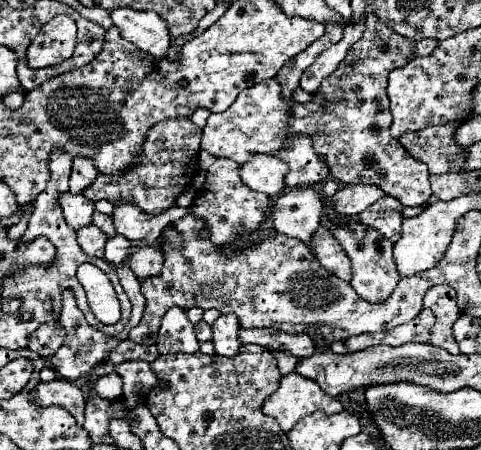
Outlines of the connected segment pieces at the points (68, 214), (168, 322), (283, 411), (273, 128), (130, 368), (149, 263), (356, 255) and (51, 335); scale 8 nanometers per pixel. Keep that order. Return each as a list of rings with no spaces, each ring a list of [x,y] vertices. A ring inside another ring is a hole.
[[[71,192],[61,194],[59,202],[61,202],[67,224],[73,230],[79,230],[79,228],[91,224],[91,216],[95,212],[95,206],[93,206],[93,202],[87,202],[87,198],[83,194],[77,194],[77,196]]]
[[[173,306],[167,310],[161,322],[161,330],[157,336],[157,350],[161,354],[175,354],[175,352],[185,352],[185,354],[195,354],[199,352],[199,342],[195,338],[193,324],[187,318],[185,310],[179,310]]]
[[[295,372],[283,376],[279,390],[273,392],[263,404],[263,414],[275,418],[285,432],[289,432],[303,416],[313,414],[315,410],[335,414],[343,410],[343,406],[337,398],[327,396],[317,382]]]
[[[369,14],[365,18],[365,32],[363,36],[351,46],[345,60],[337,66],[337,70],[323,80],[319,90],[313,94],[311,102],[297,104],[295,100],[285,100],[281,94],[279,82],[263,80],[239,94],[239,98],[221,114],[211,114],[207,120],[207,126],[203,130],[201,148],[217,158],[231,158],[239,164],[249,162],[255,154],[271,154],[275,156],[279,150],[285,148],[287,138],[303,134],[313,140],[315,154],[323,158],[331,170],[331,176],[343,184],[373,184],[381,188],[387,196],[397,198],[405,206],[421,206],[423,202],[429,202],[431,198],[431,184],[429,184],[429,170],[427,166],[415,162],[403,150],[403,146],[391,138],[389,126],[391,126],[391,112],[389,112],[389,98],[385,94],[387,90],[387,76],[391,70],[405,66],[413,58],[415,42],[411,38],[403,38],[395,34],[387,24],[383,24],[375,14]]]
[[[123,362],[115,372],[123,378],[123,398],[127,406],[145,402],[149,390],[159,384],[147,362]]]
[[[141,246],[137,252],[129,258],[129,268],[135,272],[139,280],[147,278],[149,274],[155,274],[163,266],[163,254],[157,246]]]
[[[323,216],[321,224],[327,226],[335,234],[335,238],[339,238],[343,250],[347,252],[349,260],[353,262],[351,286],[355,288],[355,292],[371,304],[385,302],[391,296],[391,290],[395,290],[395,286],[399,282],[399,274],[397,274],[395,262],[393,262],[393,244],[387,242],[387,238],[383,238],[377,230],[371,230],[367,226],[359,226],[359,222],[351,222],[347,226],[333,226]]]
[[[49,324],[41,326],[33,336],[31,336],[31,350],[41,354],[43,358],[51,358],[63,344],[65,330],[59,324]]]

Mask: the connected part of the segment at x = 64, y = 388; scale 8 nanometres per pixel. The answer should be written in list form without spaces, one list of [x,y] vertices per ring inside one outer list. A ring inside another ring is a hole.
[[[53,380],[53,382],[41,382],[33,392],[31,392],[31,402],[37,406],[63,406],[69,410],[79,426],[83,424],[83,410],[85,410],[85,398],[83,392],[71,384],[69,380]]]

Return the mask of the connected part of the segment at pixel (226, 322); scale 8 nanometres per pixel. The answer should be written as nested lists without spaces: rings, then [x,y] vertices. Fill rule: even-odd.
[[[233,314],[219,316],[211,328],[213,328],[215,354],[227,356],[227,358],[233,358],[235,354],[239,354],[239,348],[241,348],[241,342],[237,338],[239,322]]]

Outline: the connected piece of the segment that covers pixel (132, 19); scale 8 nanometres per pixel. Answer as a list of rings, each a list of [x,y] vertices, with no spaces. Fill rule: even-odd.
[[[119,8],[111,12],[111,20],[119,26],[123,38],[151,56],[165,56],[171,48],[171,36],[167,22],[155,12],[139,12],[131,8]]]

